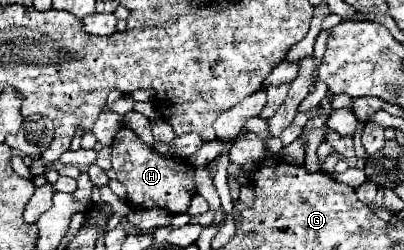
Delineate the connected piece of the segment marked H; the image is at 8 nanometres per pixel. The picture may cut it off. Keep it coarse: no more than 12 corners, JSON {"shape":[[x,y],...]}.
{"shape":[[123,126],[111,146],[135,208],[185,214],[195,168]]}

